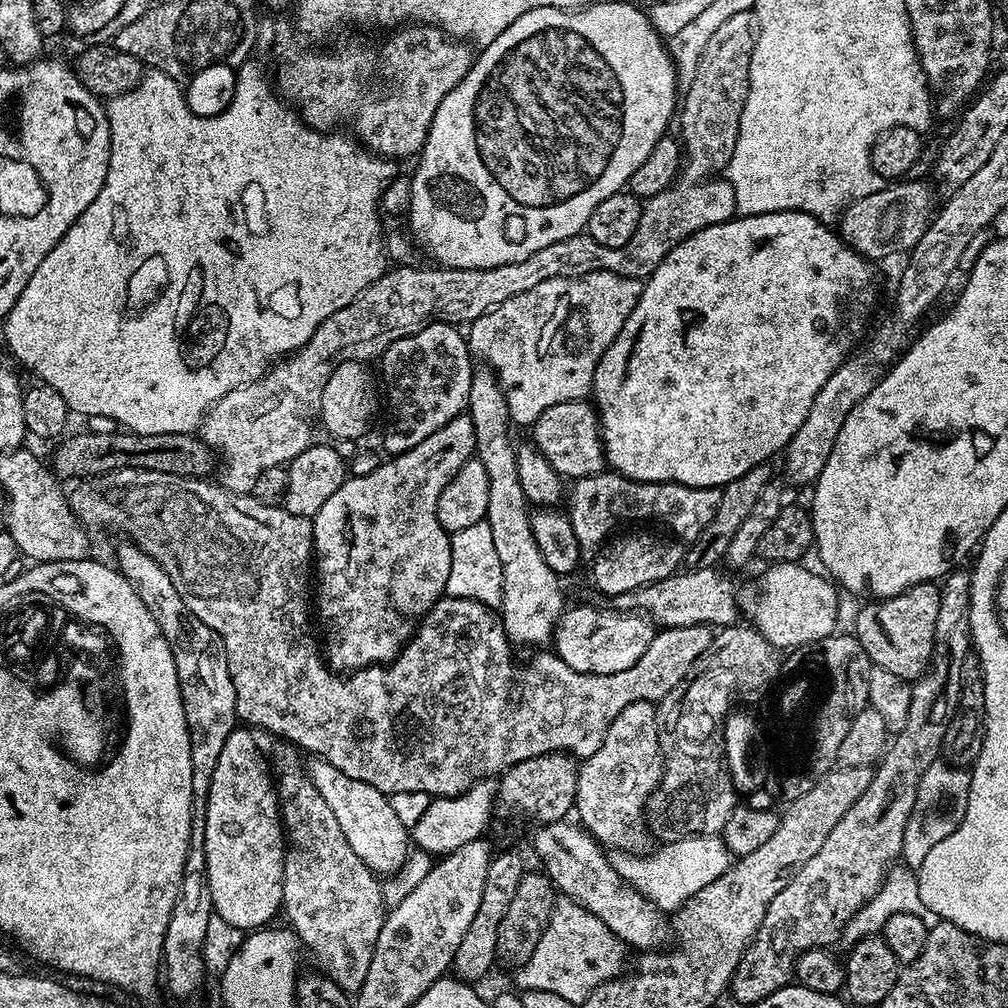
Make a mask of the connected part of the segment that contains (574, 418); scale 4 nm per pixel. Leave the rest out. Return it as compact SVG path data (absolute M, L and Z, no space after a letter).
M587 399L558 402L530 426L531 443L565 481L575 482L605 471L604 441L600 439L600 417Z

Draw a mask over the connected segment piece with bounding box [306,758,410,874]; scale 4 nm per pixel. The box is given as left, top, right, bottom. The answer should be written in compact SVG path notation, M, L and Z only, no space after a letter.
M319 758L309 761L306 774L314 782L314 790L318 790L326 800L326 806L330 806L354 854L358 854L365 866L377 874L392 874L399 870L410 855L410 832L398 822L391 799L374 786L358 782L358 778L350 778L350 774L342 774L342 770L330 766L330 762Z

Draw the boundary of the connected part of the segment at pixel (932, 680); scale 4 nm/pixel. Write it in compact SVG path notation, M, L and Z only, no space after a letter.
M957 567L955 570L943 577L942 583L939 585L940 601L938 602L938 622L934 630L934 650L932 657L928 663L928 668L920 676L920 679L915 681L910 688L910 710L906 714L906 722L900 729L891 737L890 743L885 747L883 756L880 757L878 763L875 765L872 781L870 786L866 786L866 790L862 790L862 798L858 798L858 802L854 802L854 806L850 806L850 810L846 810L846 814L842 814L842 818L838 822L838 826L834 826L834 830L830 830L830 835L826 838L826 842L822 842L822 850L818 850L818 854L814 854L814 858L810 858L810 862L806 862L806 866L802 866L794 874L794 878L790 878L790 882L786 886L782 886L782 890L778 890L778 894L774 894L774 902L770 902L770 906L766 906L766 914L762 918L762 926L758 926L756 931L756 939L752 941L744 950L743 956L740 958L740 968L756 968L756 993L754 994L756 1000L766 998L770 994L774 994L779 988L787 988L794 976L794 965L796 957L799 953L810 950L811 948L822 948L831 945L831 940L835 936L839 937L843 933L844 928L851 920L852 915L859 910L866 901L871 900L877 892L880 891L886 877L889 875L891 866L895 860L901 859L900 851L902 850L902 838L904 837L904 830L906 822L910 816L910 810L914 808L914 798L918 790L918 782L922 778L922 774L926 774L926 770L931 764L937 763L938 757L941 755L940 747L942 746L942 738L946 734L946 726L948 719L952 717L952 713L956 711L960 702L960 679L962 678L962 666L965 660L970 656L970 641L972 638L972 627L968 621L968 607L970 606L970 598L972 597L972 574L967 567Z

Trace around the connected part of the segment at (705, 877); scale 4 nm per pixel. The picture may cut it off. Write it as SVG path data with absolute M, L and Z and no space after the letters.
M719 835L682 836L661 843L657 852L613 851L610 861L624 882L638 894L645 896L661 912L671 914L704 886L710 886L730 866L730 853Z

